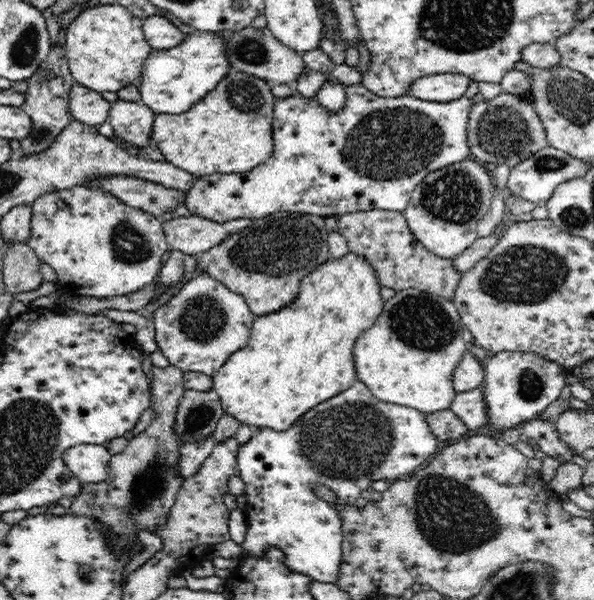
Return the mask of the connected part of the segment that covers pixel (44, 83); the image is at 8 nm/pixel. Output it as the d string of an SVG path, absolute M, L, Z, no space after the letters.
M58 43L52 45L47 58L27 82L29 89L25 92L25 102L21 108L31 117L33 126L31 126L31 134L20 142L19 151L19 154L26 158L35 154L43 154L57 140L63 128L75 120L69 110L70 89L73 88L75 82L68 68L65 48Z

